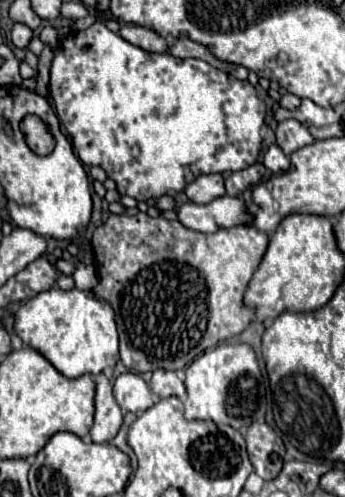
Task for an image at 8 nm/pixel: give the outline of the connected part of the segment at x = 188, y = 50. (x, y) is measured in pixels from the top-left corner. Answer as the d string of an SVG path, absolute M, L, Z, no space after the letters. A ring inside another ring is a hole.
M177 39L177 41L169 47L169 53L171 53L173 57L181 57L181 59L185 59L185 57L203 59L203 61L207 61L209 65L213 65L213 67L217 67L217 69L221 69L221 71L227 71L227 73L231 73L231 71L235 69L235 65L225 63L225 61L219 61L205 45L195 43L195 41L191 41L191 39Z

